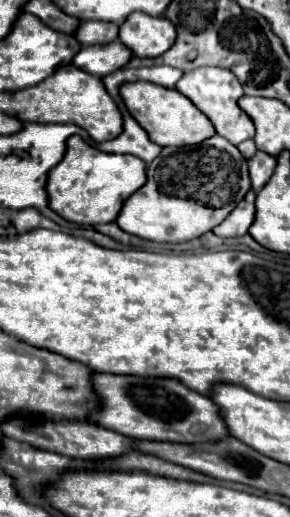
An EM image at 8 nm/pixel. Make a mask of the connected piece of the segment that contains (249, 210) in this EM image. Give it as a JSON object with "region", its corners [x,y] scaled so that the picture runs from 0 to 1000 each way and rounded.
{"region":[[[862,368],[841,379],[841,387],[828,387],[828,395],[786,414],[786,422],[772,429],[759,429],[731,449],[766,460],[841,456],[876,429],[876,383],[883,383],[883,375]]]}

